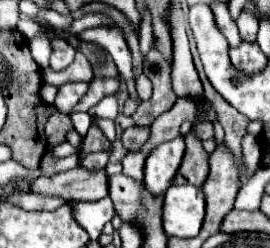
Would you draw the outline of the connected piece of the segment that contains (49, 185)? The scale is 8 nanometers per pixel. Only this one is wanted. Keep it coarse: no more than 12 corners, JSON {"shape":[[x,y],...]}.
{"shape":[[82,166],[40,176],[32,192],[64,200],[108,196],[104,170]]}

